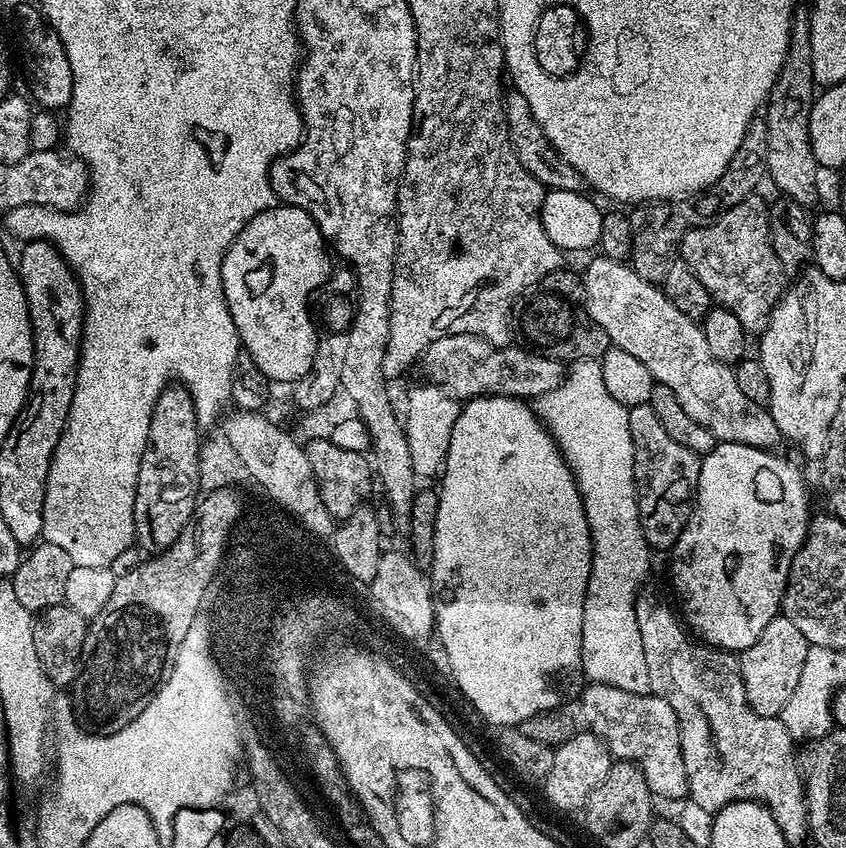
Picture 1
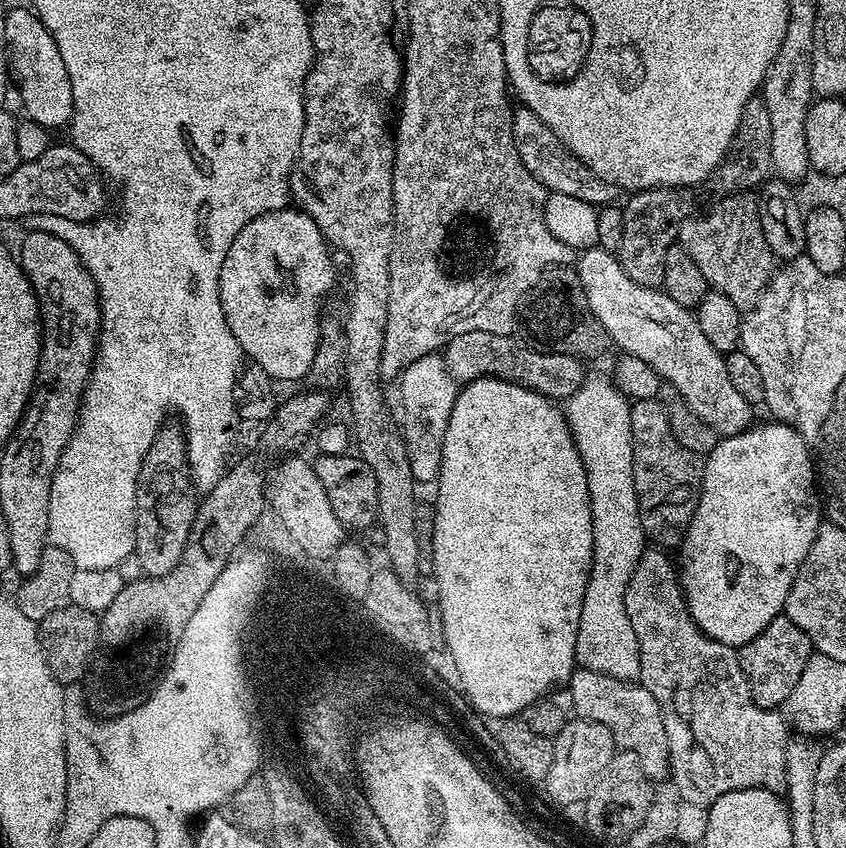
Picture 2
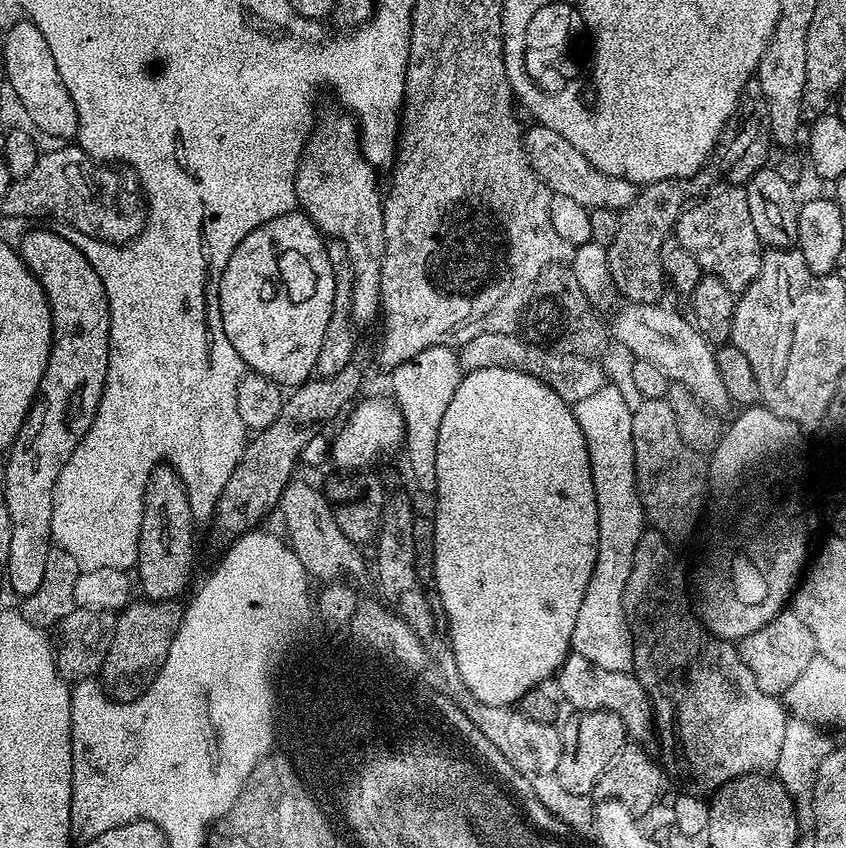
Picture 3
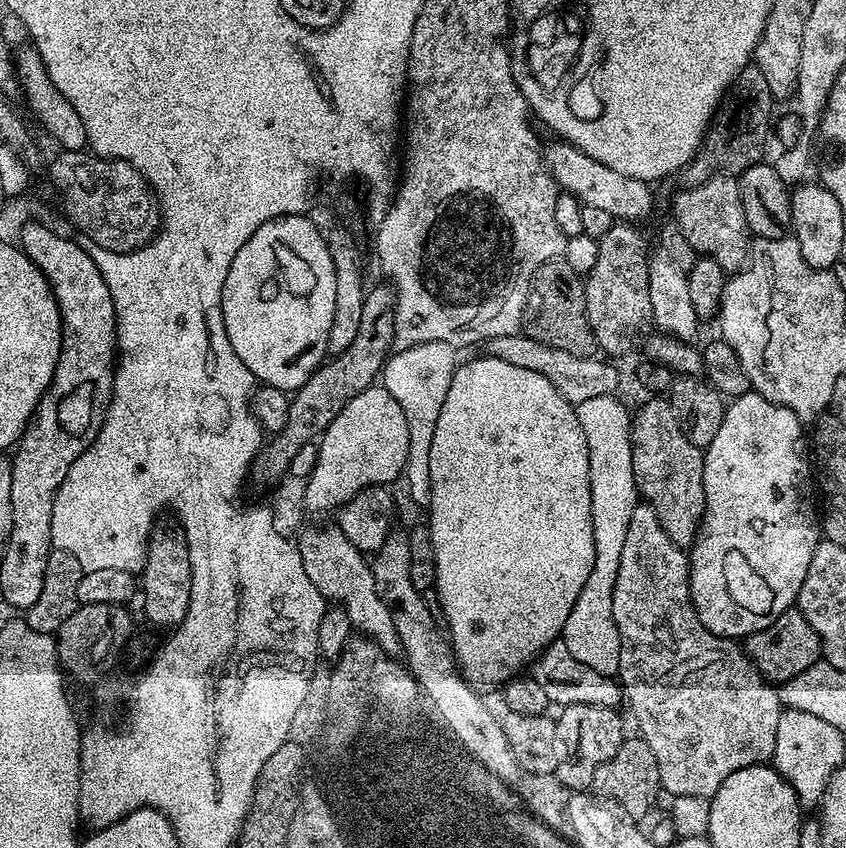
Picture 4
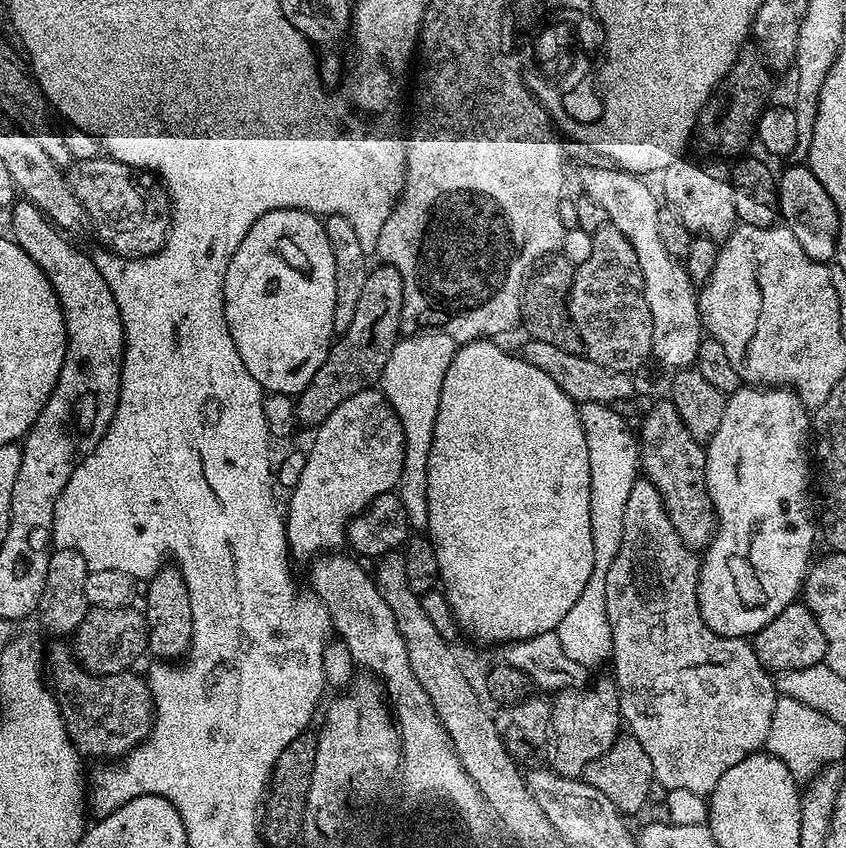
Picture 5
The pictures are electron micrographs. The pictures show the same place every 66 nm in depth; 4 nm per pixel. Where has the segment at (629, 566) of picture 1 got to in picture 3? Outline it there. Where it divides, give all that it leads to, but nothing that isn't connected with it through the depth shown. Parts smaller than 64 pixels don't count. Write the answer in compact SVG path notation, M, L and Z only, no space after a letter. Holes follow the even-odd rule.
M606 382L594 390L590 398L582 398L582 402L575 404L574 411L590 454L590 470L598 506L598 550L594 574L586 586L582 606L578 606L571 651L586 658L586 662L596 668L627 672L632 666L632 635L624 623L622 590L630 574L630 562L637 542L646 531L644 508L636 489L632 408L612 382Z

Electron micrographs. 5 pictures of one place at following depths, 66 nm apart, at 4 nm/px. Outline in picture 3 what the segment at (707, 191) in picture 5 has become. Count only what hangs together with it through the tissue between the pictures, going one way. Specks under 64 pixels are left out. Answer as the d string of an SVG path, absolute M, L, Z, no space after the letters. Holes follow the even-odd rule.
M721 182L699 200L689 203L676 220L674 238L694 254L701 273L722 278L733 294L749 288L760 272L762 245L750 219L746 190L741 185Z

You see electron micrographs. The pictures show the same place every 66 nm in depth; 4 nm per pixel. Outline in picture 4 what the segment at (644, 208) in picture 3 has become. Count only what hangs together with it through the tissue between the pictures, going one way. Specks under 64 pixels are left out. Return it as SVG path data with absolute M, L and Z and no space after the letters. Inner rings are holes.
M755 67L745 68L732 84L730 96L736 100L729 99L716 109L716 114L704 133L703 144L687 168L679 173L680 188L693 188L711 176L739 177L741 172L765 159L764 143L768 140L768 134L770 138L770 129L774 124L774 97L770 94L770 86L766 86L766 77L756 71ZM632 222L612 223L610 230L606 230L606 234L598 242L598 258L594 266L583 277L586 314L592 332L596 335L596 347L608 358L626 355L636 344L636 327L639 324L649 323L652 315L648 240L636 228L639 227Z

